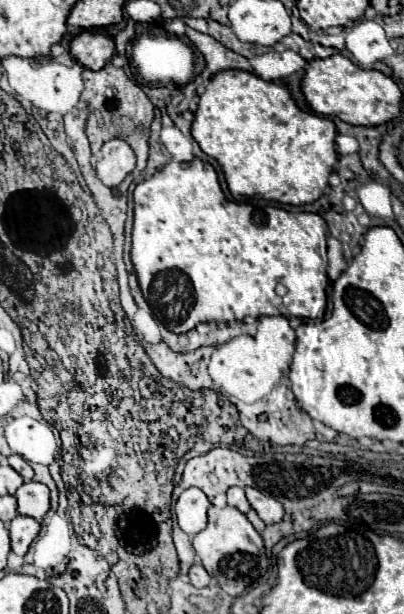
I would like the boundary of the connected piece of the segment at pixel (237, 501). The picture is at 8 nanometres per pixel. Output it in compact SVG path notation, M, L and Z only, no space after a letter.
M231 486L227 490L227 504L233 506L233 508L237 508L237 510L241 510L243 514L247 514L251 510L251 506L249 506L249 502L245 498L245 492L239 486Z

